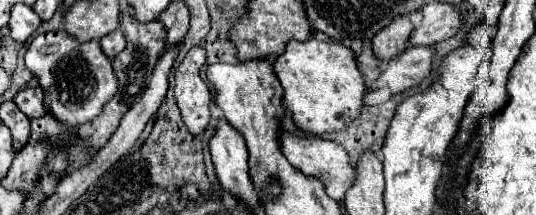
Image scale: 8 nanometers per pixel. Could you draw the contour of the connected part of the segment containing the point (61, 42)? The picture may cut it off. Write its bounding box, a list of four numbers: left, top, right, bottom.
[24,30,126,128]

